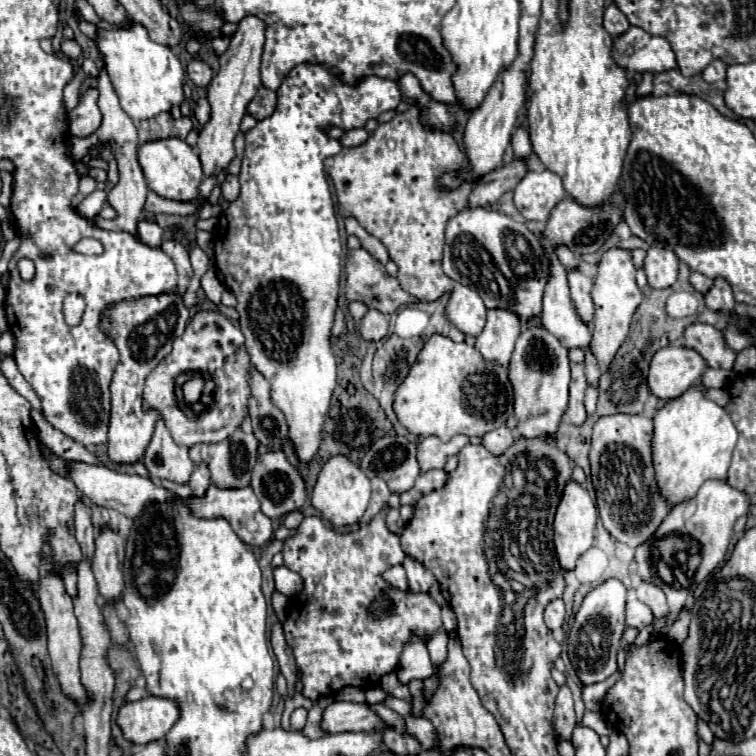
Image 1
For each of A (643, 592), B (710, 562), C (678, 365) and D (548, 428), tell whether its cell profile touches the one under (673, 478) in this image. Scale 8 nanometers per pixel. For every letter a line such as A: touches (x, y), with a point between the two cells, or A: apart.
A: apart
B: touches (699, 488)
C: touches (686, 390)
D: apart

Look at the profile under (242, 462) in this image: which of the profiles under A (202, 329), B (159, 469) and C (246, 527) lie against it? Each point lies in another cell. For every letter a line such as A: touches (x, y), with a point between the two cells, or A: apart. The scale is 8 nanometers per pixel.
A: touches (215, 441)
B: touches (189, 456)
C: touches (230, 487)

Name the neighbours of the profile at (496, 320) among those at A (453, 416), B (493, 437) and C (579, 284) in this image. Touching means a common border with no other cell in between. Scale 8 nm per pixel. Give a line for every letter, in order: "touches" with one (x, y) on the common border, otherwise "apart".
A: touches (488, 360)
B: apart
C: apart

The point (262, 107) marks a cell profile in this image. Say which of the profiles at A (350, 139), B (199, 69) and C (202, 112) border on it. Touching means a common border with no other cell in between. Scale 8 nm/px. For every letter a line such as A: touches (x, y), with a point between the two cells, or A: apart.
A: apart
B: apart
C: apart

